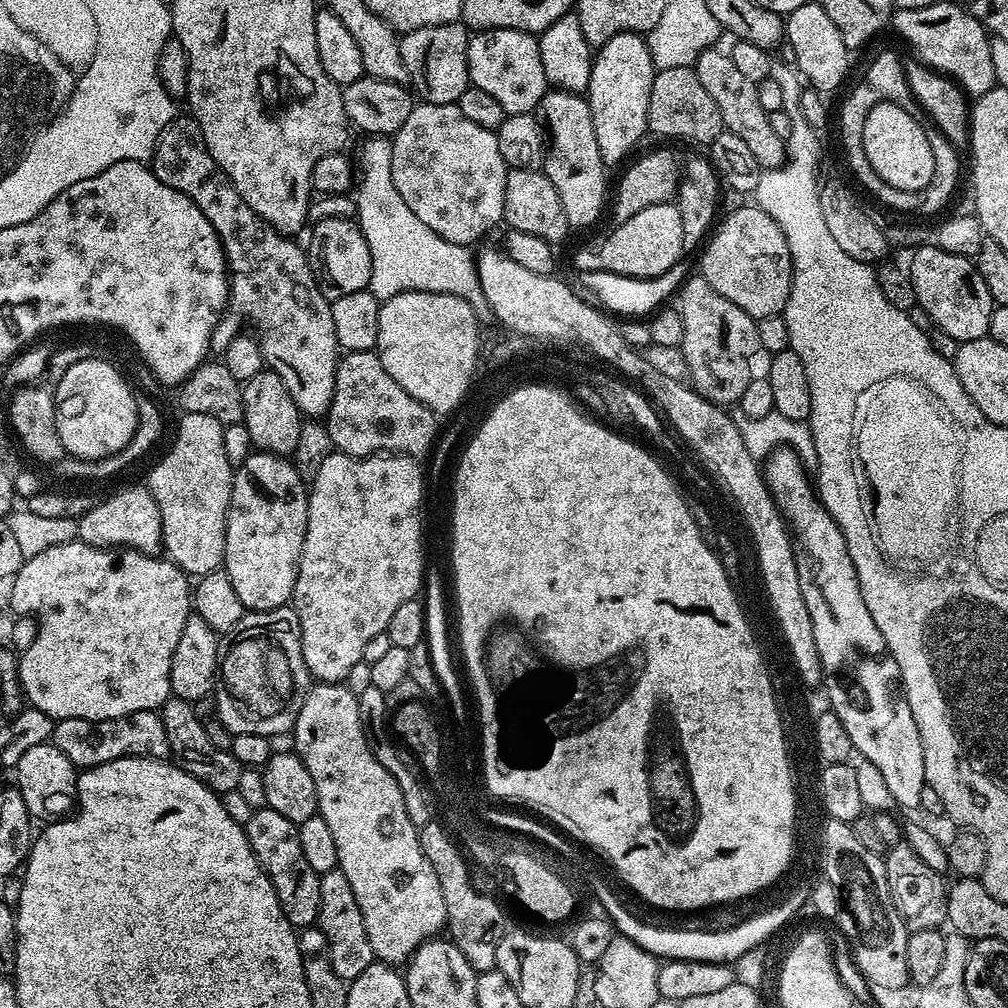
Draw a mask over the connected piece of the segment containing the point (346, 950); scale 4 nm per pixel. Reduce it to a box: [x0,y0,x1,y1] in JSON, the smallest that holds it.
[316,867,374,982]

